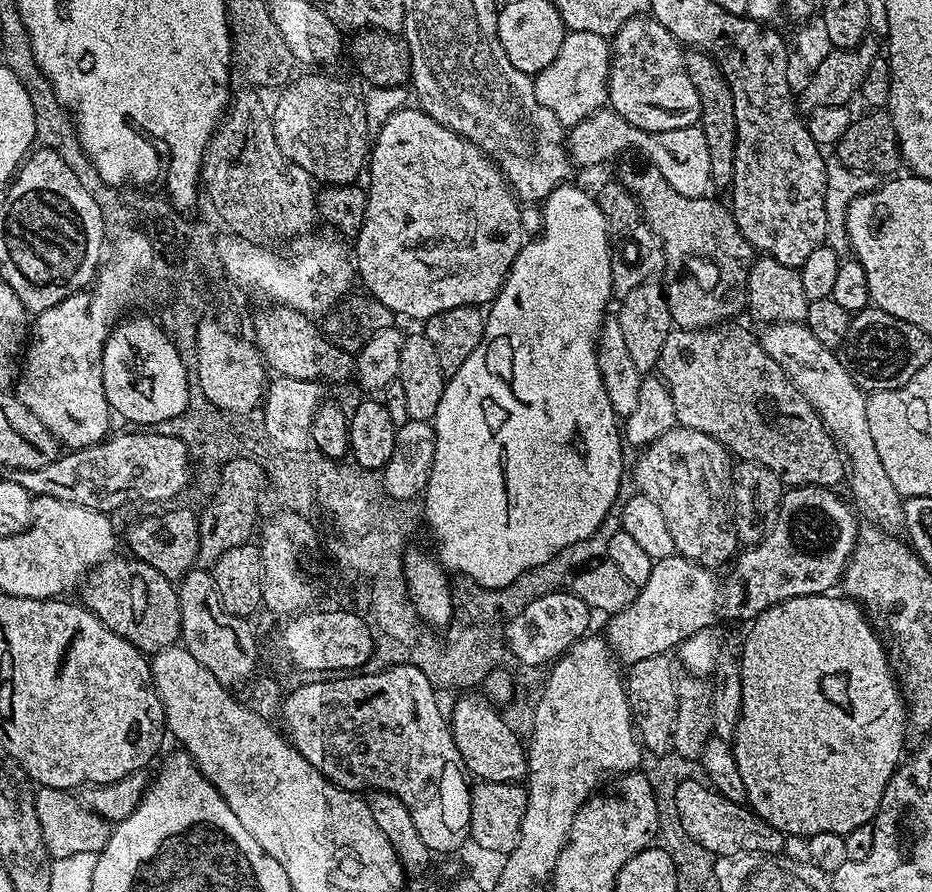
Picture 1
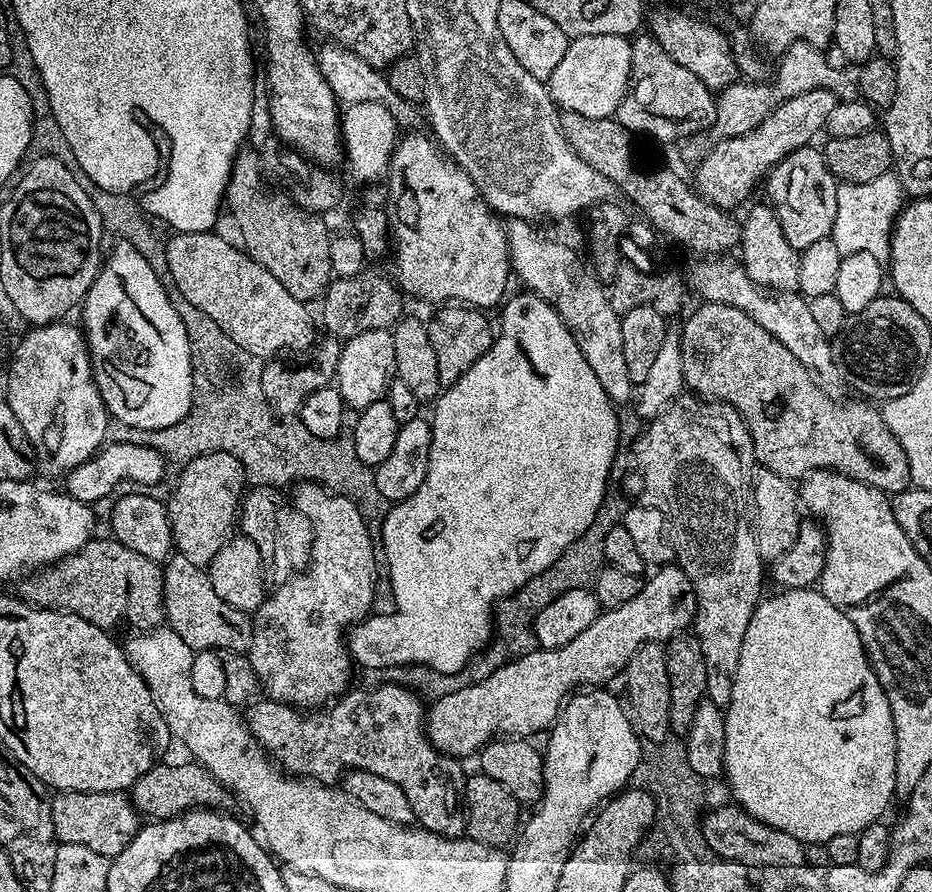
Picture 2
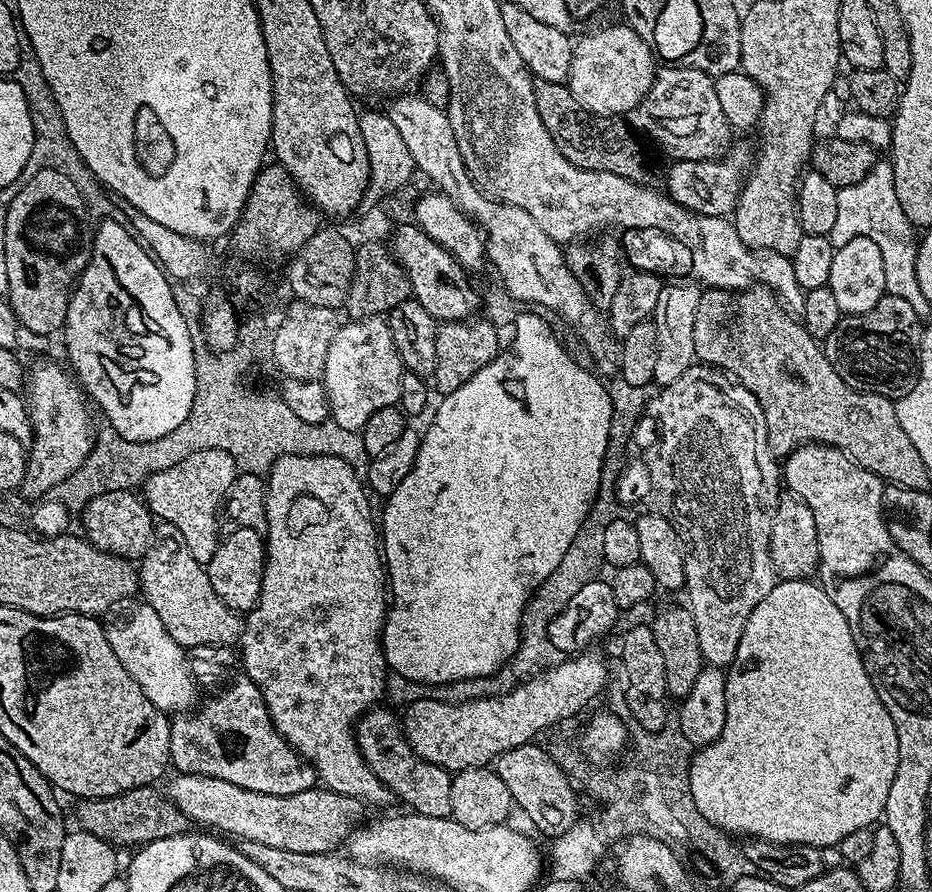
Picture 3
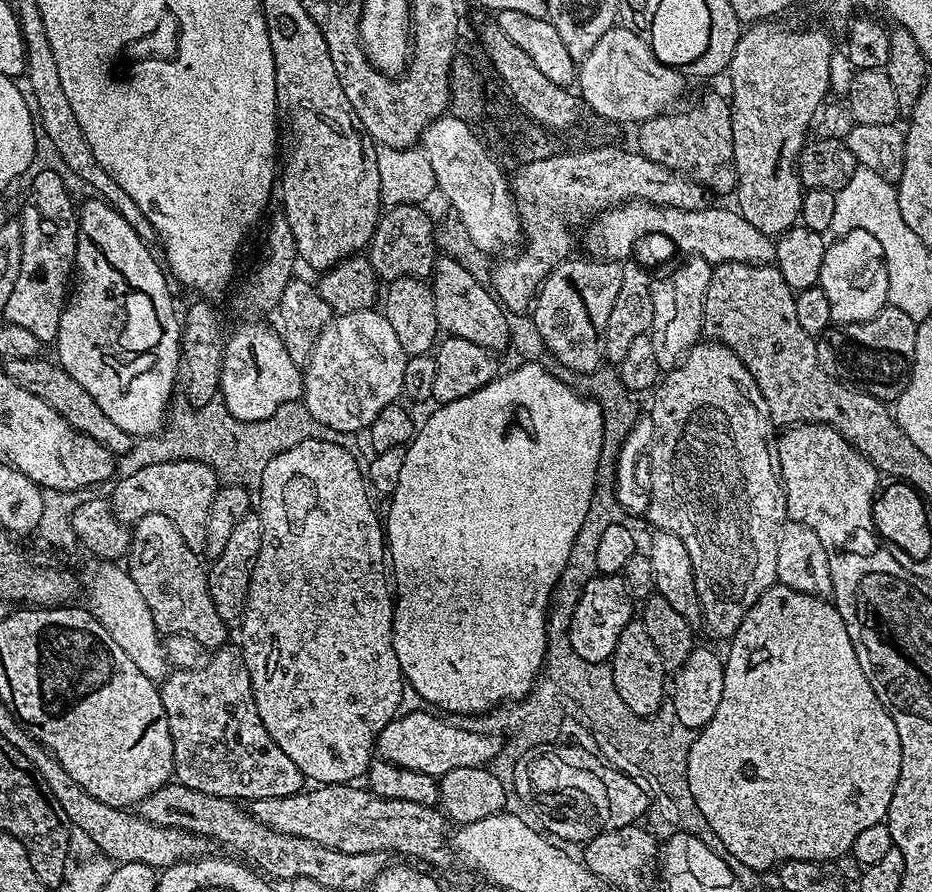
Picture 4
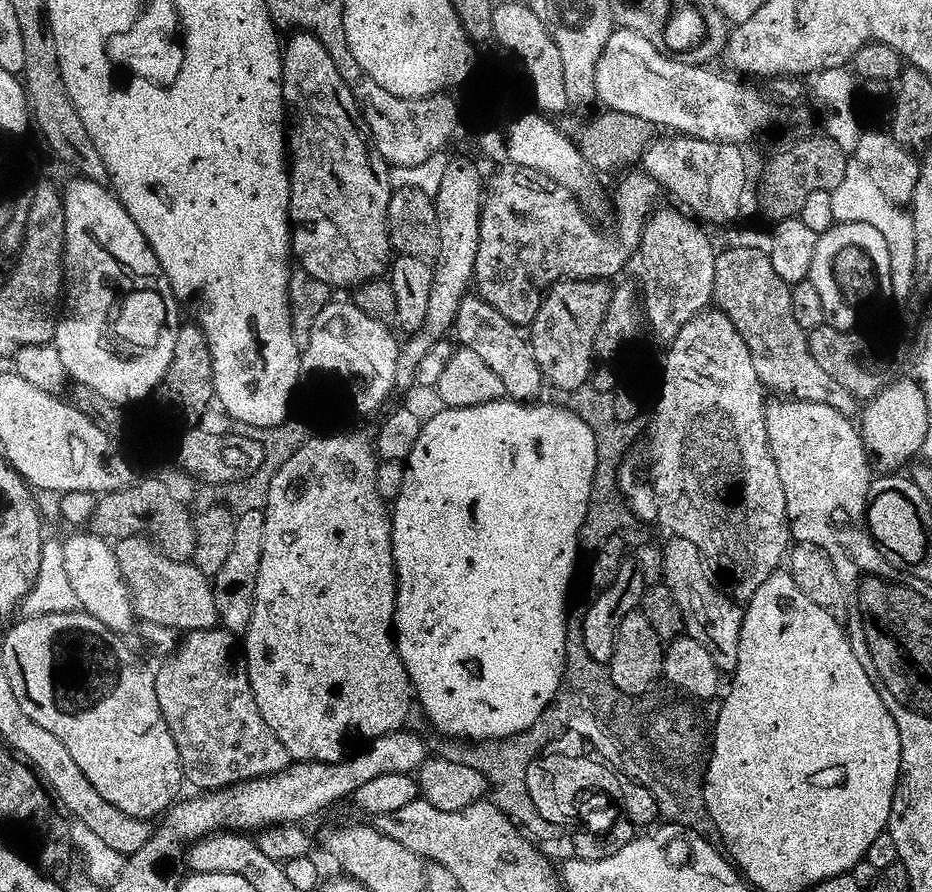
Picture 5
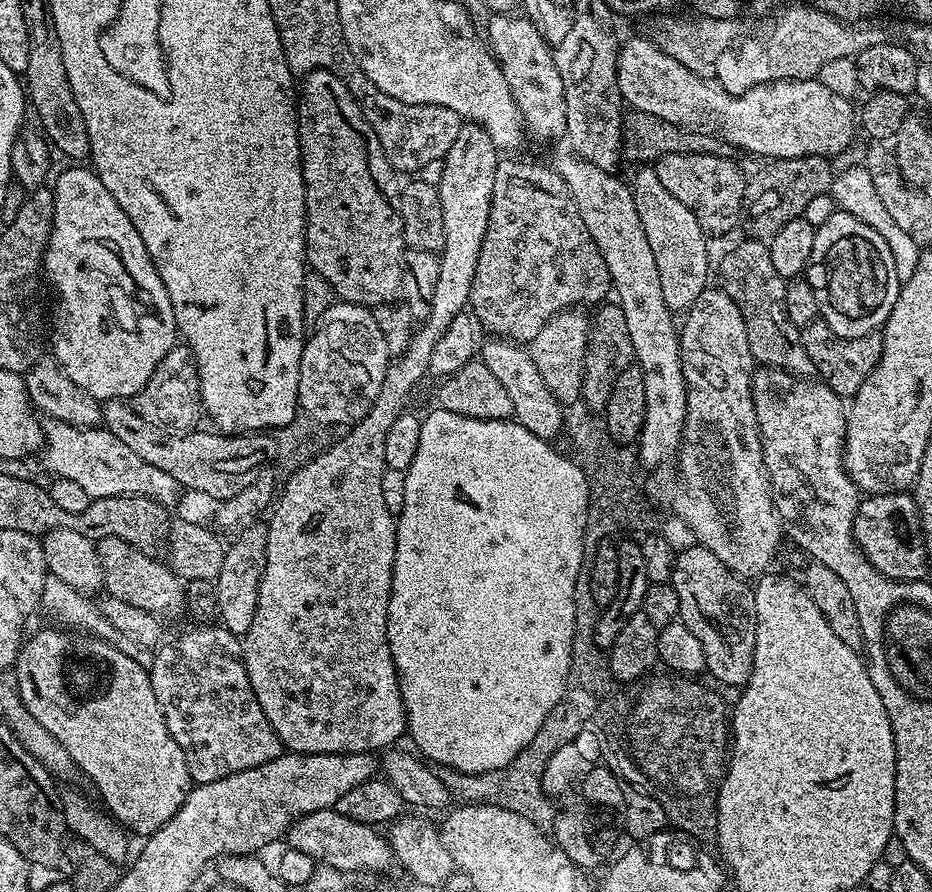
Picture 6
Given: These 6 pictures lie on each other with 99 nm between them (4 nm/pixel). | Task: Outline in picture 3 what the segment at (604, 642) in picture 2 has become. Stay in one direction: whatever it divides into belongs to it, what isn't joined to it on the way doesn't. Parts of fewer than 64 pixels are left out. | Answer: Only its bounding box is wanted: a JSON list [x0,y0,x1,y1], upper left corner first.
[402,650,609,774]

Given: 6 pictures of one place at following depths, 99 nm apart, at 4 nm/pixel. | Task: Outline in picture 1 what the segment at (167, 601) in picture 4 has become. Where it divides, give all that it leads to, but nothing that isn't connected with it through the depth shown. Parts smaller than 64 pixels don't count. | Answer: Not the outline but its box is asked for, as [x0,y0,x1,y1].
[176,567,256,686]

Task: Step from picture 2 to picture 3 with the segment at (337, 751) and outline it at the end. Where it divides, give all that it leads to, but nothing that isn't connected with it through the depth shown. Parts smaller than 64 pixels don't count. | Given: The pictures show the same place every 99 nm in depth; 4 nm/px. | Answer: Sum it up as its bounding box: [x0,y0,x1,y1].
[168,674,453,818]

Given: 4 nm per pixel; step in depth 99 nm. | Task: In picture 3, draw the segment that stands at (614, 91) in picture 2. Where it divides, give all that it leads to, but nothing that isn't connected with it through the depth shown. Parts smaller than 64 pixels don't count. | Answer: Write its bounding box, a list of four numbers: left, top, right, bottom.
[566,23,658,117]

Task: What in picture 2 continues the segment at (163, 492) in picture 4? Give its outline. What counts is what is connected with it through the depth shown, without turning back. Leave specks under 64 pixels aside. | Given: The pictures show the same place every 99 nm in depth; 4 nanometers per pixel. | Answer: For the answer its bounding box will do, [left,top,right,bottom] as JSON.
[166,452,246,569]

